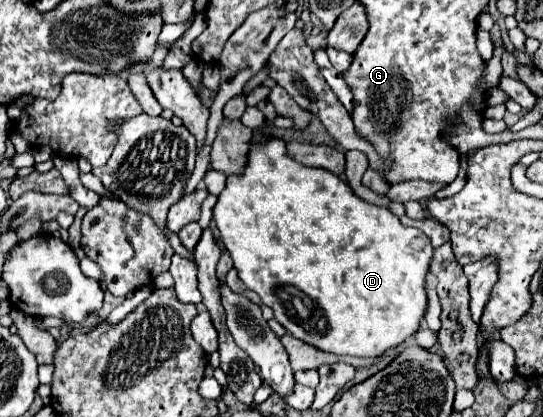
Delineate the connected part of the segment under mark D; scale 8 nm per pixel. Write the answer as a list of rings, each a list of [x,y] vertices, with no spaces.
[[[267,137],[263,143],[251,143],[249,145],[249,165],[245,165],[241,177],[227,177],[225,189],[219,193],[217,203],[213,207],[213,219],[217,223],[217,229],[221,233],[221,243],[229,251],[233,265],[239,273],[239,279],[255,291],[265,305],[269,305],[275,313],[275,319],[297,339],[329,353],[339,353],[339,355],[355,355],[355,357],[379,357],[387,349],[397,347],[403,343],[411,333],[419,329],[419,321],[425,313],[427,307],[427,295],[425,295],[425,275],[429,271],[429,263],[433,257],[433,247],[429,237],[415,229],[415,227],[405,227],[401,221],[385,207],[371,205],[357,197],[353,189],[341,181],[337,175],[329,173],[327,169],[313,169],[307,165],[297,165],[285,153],[287,141],[283,137]]]

